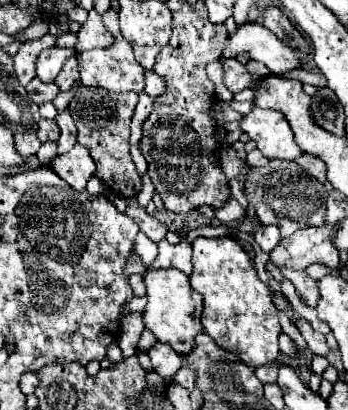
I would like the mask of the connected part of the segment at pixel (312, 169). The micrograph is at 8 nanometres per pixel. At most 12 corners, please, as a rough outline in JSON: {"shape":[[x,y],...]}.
{"shape":[[303,153],[295,159],[311,177],[325,183],[325,163]]}

